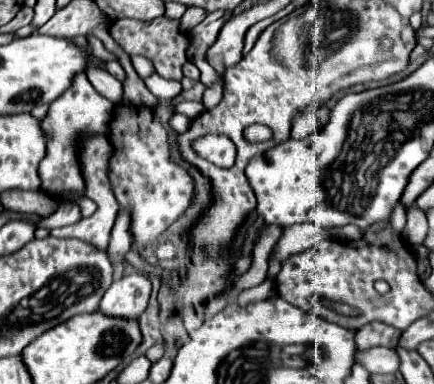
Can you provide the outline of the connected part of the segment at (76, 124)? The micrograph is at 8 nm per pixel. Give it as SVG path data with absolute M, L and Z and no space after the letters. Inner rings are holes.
M76 73L70 89L66 89L48 109L48 115L42 119L42 129L50 135L48 141L48 153L40 163L40 179L42 179L42 191L50 197L56 197L62 191L78 191L84 193L84 179L80 175L78 165L78 139L82 133L102 133L108 131L108 121L112 115L114 103L102 97L92 83L88 81L86 73Z

